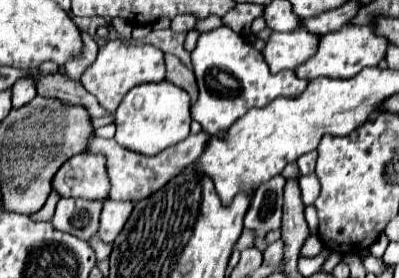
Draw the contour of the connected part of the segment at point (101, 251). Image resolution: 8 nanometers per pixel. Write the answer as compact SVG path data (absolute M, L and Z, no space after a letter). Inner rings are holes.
M100 240L89 241L89 244L95 252L97 261L108 259L112 251L112 245L104 244Z

